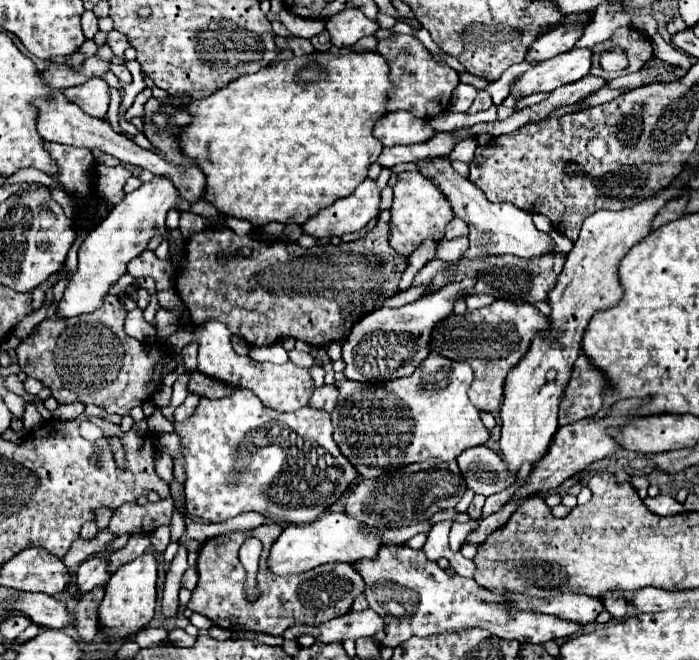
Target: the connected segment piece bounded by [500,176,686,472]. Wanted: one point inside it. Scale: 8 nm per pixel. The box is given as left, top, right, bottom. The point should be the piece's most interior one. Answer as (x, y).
(589, 283)

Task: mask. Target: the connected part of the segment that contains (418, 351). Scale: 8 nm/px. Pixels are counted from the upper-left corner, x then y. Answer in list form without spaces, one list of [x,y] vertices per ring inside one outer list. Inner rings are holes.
[[[464,278],[462,282],[448,284],[434,294],[426,294],[420,300],[406,304],[402,308],[382,308],[366,314],[358,324],[352,326],[344,344],[342,344],[342,360],[346,362],[344,376],[356,382],[388,382],[402,376],[410,376],[418,364],[430,354],[430,332],[436,322],[444,320],[452,314],[454,302],[462,300],[462,290],[472,288],[476,284],[474,278]]]

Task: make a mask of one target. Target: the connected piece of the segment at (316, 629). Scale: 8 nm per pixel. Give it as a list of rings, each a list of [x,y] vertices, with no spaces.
[[[366,608],[362,612],[348,612],[320,626],[314,624],[290,626],[282,636],[286,640],[298,642],[302,634],[308,634],[320,642],[334,642],[334,640],[348,640],[348,638],[356,640],[362,636],[374,636],[382,628],[384,628],[384,620],[372,608]]]

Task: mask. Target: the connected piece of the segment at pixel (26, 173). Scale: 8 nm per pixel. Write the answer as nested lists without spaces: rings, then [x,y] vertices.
[[[22,168],[14,176],[8,178],[8,184],[20,184],[20,182],[38,182],[38,184],[44,184],[44,186],[50,186],[50,188],[56,186],[52,182],[52,176],[48,176],[40,170],[34,170],[34,168]]]

